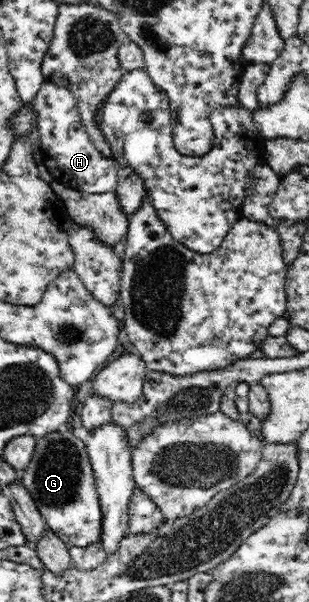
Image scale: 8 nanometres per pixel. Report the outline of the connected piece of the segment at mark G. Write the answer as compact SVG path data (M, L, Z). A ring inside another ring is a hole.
M68 427L51 431L49 434L37 438L34 455L26 469L21 472L20 480L24 484L24 488L30 492L46 525L64 540L67 546L86 548L90 545L100 544L103 532L101 502L95 475L89 462L89 453L86 451L85 442L70 433Z

